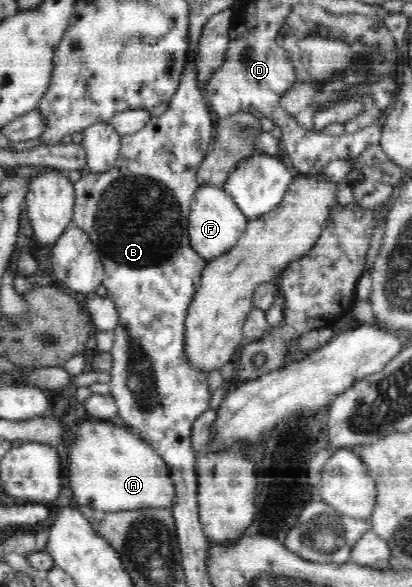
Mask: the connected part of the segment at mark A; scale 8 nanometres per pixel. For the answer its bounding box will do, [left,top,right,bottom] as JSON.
[64,422,174,514]

